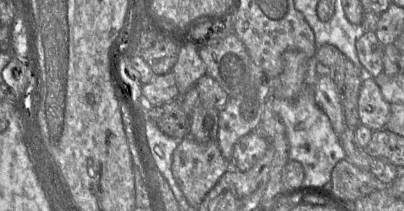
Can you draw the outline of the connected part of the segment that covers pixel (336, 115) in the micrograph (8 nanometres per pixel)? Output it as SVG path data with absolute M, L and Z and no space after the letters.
M331 76L319 77L314 98L318 107L328 116L335 134L339 137L346 130L344 110Z

